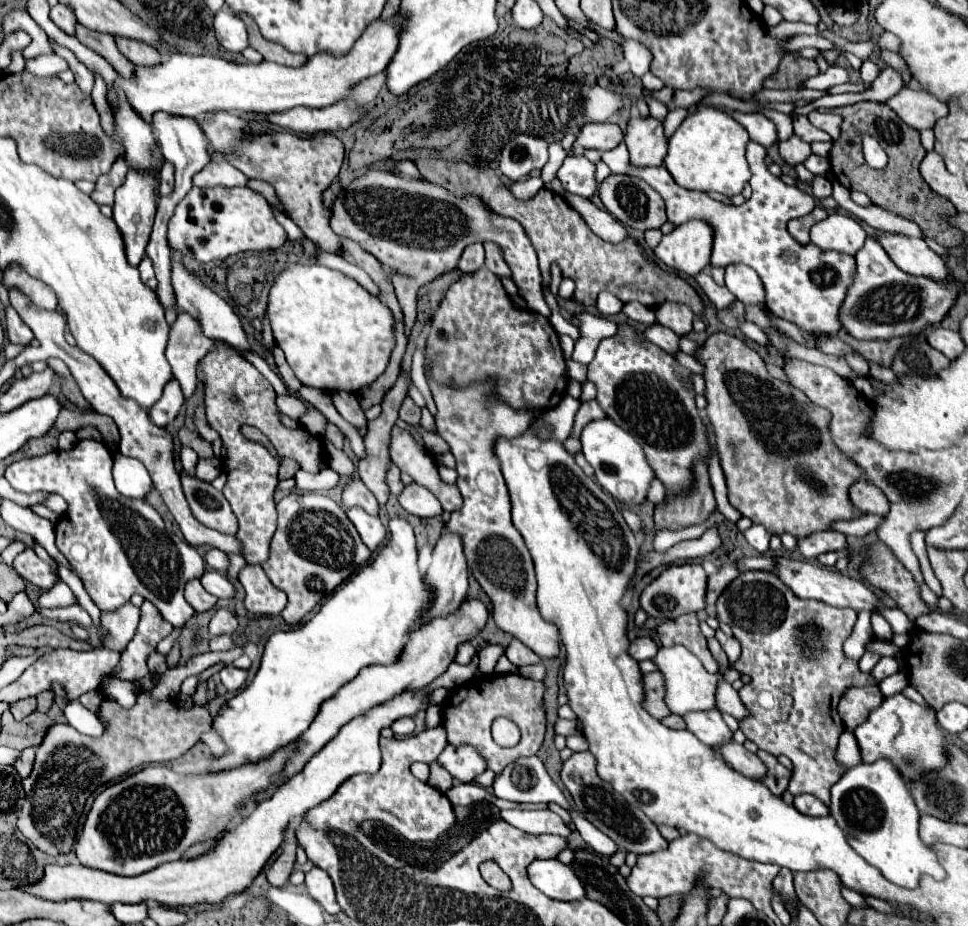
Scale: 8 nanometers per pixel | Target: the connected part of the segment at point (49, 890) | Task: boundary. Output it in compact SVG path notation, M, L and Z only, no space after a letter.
M423 688L417 690L405 690L393 696L391 700L367 710L363 716L353 718L349 724L341 728L341 732L325 744L307 764L305 768L291 776L287 782L283 782L267 800L259 802L239 824L235 824L231 830L227 830L217 844L195 858L189 860L177 860L161 864L159 868L125 878L101 870L93 870L87 866L59 866L49 864L45 866L45 876L41 882L27 886L27 890L33 896L41 896L45 900L71 900L71 898L83 898L83 900L95 900L103 904L137 904L143 900L155 900L169 908L179 906L191 906L191 904L219 904L225 896L243 892L249 888L251 880L261 872L269 856L279 848L283 842L283 830L289 824L289 818L303 816L309 808L321 804L333 792L339 788L341 782L345 782L353 774L375 774L381 766L381 752L379 752L379 738L381 730L389 728L395 720L405 716L415 716L421 710L427 710L431 694Z

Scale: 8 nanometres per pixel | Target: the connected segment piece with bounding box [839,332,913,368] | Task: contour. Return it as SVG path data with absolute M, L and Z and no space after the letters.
M839 332L839 338L843 342L847 342L849 346L853 346L861 356L865 356L867 360L871 362L877 362L881 366L887 366L891 364L891 358L893 358L893 352L903 344L903 342L909 342L913 338L893 338L893 340L869 340L869 342L861 342L861 340L853 340L847 332Z

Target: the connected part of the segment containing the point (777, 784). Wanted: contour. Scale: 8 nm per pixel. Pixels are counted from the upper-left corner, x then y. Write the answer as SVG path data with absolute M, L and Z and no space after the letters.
M759 750L757 756L767 766L767 774L763 778L759 778L759 782L765 784L775 796L783 796L783 792L787 790L789 778L791 778L791 770L785 768L783 764L779 764L775 756L771 756L771 754L763 752L763 750Z

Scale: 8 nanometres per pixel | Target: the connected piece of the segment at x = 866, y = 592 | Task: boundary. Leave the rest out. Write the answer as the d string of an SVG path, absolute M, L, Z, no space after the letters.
M775 558L775 570L777 578L789 586L799 598L813 598L813 600L821 600L827 602L831 606L841 606L841 608L853 608L853 610L867 610L867 612L877 612L879 600L875 598L875 594L861 582L849 576L839 574L833 568L825 568L825 566L817 566L817 564L809 564L805 560L791 560L791 558Z

